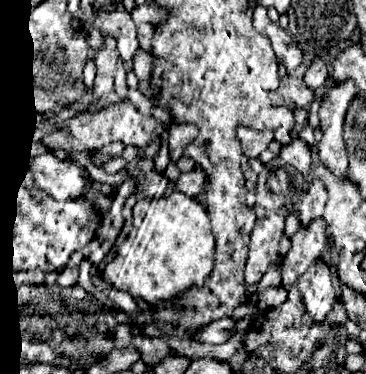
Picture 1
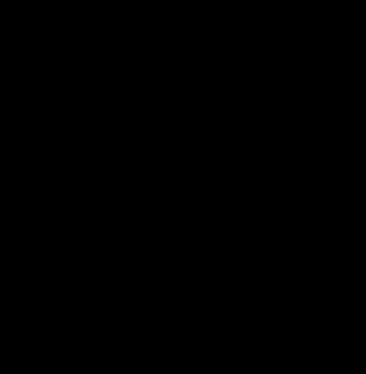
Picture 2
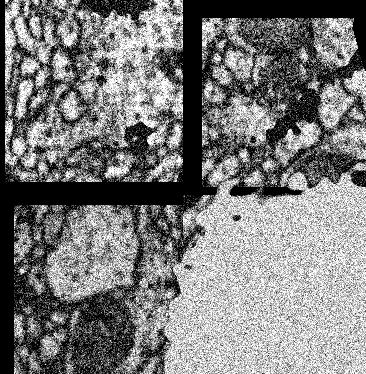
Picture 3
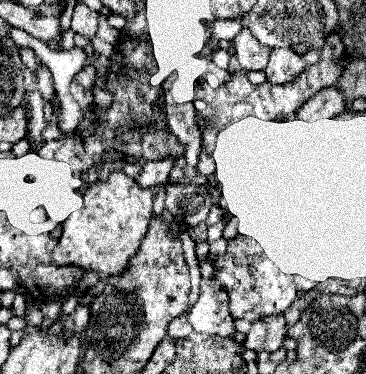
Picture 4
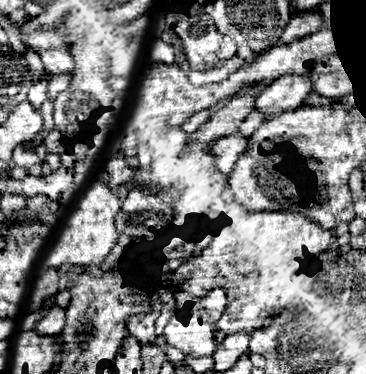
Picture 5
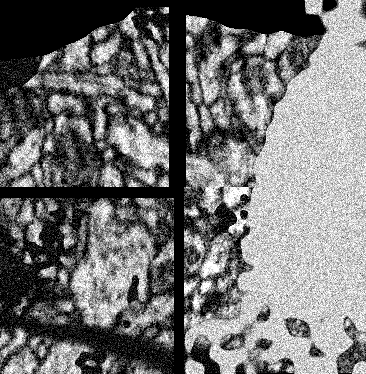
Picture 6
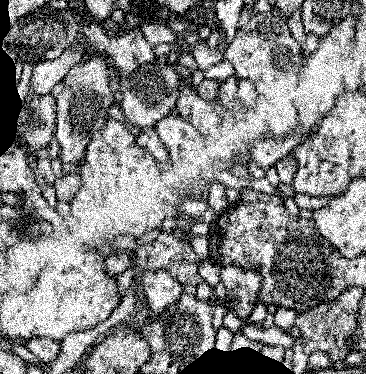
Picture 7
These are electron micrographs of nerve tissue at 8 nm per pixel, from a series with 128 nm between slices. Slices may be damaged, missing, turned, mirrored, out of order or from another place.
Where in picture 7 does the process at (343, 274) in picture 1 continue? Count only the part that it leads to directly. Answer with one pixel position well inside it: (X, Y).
(358, 222)

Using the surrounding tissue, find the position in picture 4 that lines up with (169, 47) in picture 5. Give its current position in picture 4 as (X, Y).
(222, 53)

